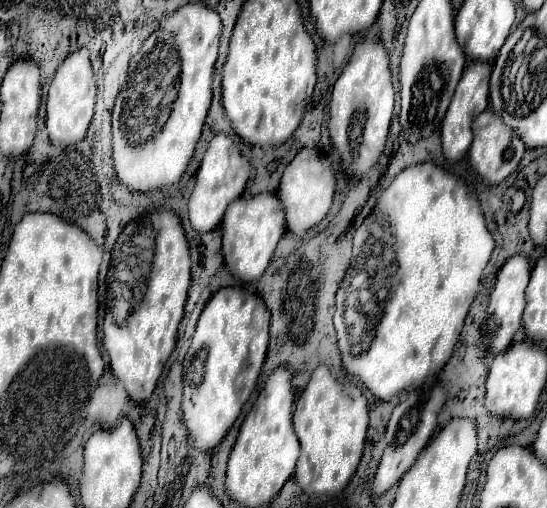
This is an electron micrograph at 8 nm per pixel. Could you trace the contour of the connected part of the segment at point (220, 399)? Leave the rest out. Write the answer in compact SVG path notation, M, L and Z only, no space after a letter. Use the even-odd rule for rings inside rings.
M232 286L220 288L200 314L182 372L184 426L188 430L190 444L198 450L212 450L224 440L256 388L266 358L268 332L262 330L262 334L260 330L254 330L250 322L252 306L248 296ZM258 338L264 338L264 342L258 342Z

